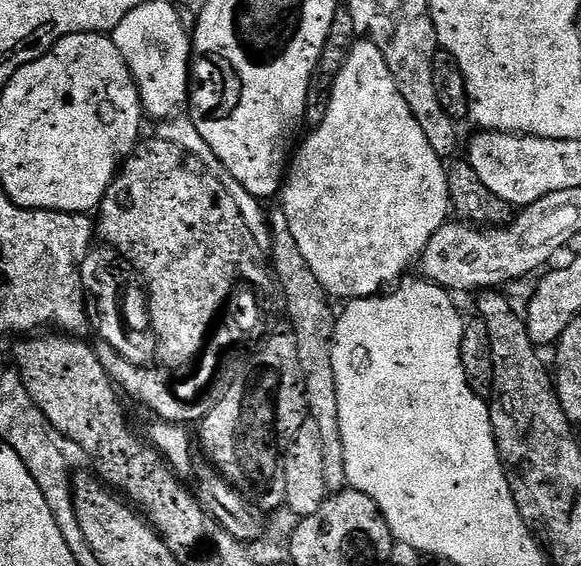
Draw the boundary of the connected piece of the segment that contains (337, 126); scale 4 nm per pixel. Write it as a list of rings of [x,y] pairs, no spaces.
[[[365,37],[355,42],[352,53],[348,53],[348,61],[344,61],[344,69],[340,69],[340,77],[336,77],[336,85],[332,89],[332,97],[324,121],[320,121],[320,125],[309,133],[311,135],[307,137],[306,144],[302,148],[301,146],[297,148],[289,164],[288,178],[280,192],[280,200],[282,199],[280,209],[286,214],[292,237],[296,237],[296,246],[304,256],[304,261],[308,261],[308,269],[316,273],[316,281],[324,285],[327,295],[335,300],[342,299],[341,301],[371,299],[373,295],[381,295],[387,289],[393,288],[409,272],[406,270],[413,263],[415,266],[428,241],[432,241],[436,232],[451,218],[452,204],[447,164],[436,153],[436,149],[428,145],[428,137],[424,137],[424,129],[420,129],[416,117],[412,117],[408,109],[408,101],[400,97],[400,89],[384,61],[384,53],[380,53],[380,49],[376,49],[376,45]]]

